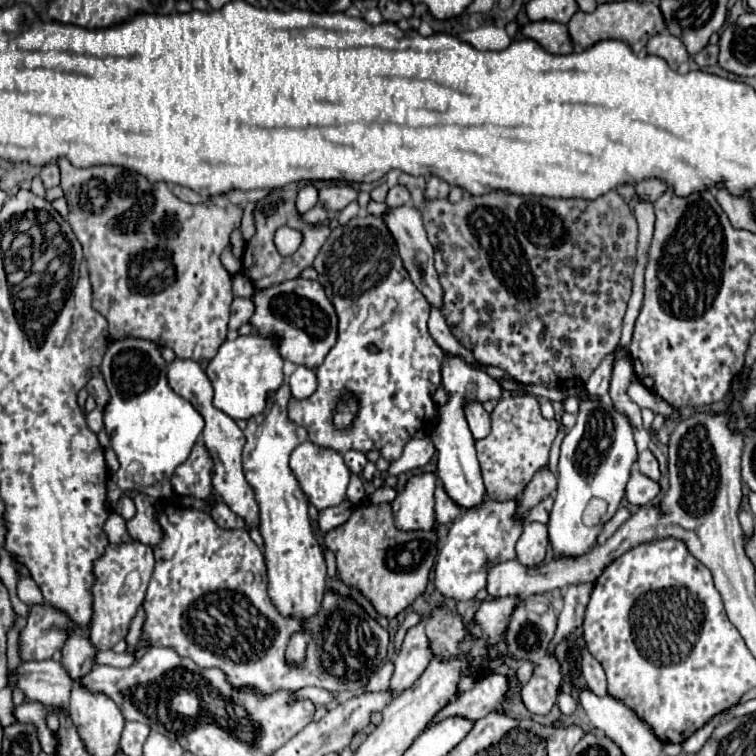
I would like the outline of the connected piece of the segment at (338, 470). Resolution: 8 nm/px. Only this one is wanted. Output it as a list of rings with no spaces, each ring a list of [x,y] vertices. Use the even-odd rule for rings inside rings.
[[[305,440],[291,454],[291,472],[299,480],[299,486],[305,492],[307,500],[317,510],[337,506],[337,504],[341,504],[345,500],[345,490],[347,490],[347,484],[349,484],[349,478],[351,478],[351,470],[345,464],[343,456],[337,454],[335,450],[325,450],[325,448],[313,446],[313,442]]]

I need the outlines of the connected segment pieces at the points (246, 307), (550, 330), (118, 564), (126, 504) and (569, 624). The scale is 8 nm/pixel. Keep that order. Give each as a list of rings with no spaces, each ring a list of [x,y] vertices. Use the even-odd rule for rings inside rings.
[[[235,298],[231,306],[231,320],[229,320],[229,332],[237,332],[241,324],[249,322],[255,312],[255,304],[251,298]]]
[[[409,174],[399,176],[399,184],[407,186],[413,194],[413,200],[421,208],[429,242],[435,248],[435,268],[439,282],[445,290],[445,320],[453,336],[473,352],[473,356],[487,366],[497,366],[505,370],[519,384],[543,384],[547,388],[577,388],[583,386],[595,368],[609,356],[621,340],[621,324],[631,296],[631,278],[637,252],[637,222],[623,198],[611,190],[595,200],[555,200],[555,198],[537,198],[537,196],[517,196],[503,190],[485,194],[485,196],[463,196],[461,202],[451,204],[447,200],[423,202],[425,178],[415,178]]]
[[[141,542],[131,544],[109,544],[105,554],[95,562],[95,584],[93,584],[93,622],[91,622],[91,642],[99,650],[111,650],[129,632],[131,620],[141,608],[147,592],[147,584],[153,572],[153,550]],[[139,572],[141,584],[135,592],[127,592],[127,576]]]
[[[121,496],[119,502],[117,502],[117,508],[115,508],[117,514],[121,514],[125,520],[131,520],[135,516],[135,504],[129,496]]]
[[[581,584],[581,586],[567,586],[563,590],[563,610],[559,614],[559,624],[557,624],[557,634],[553,638],[553,648],[569,634],[573,632],[577,626],[583,624],[583,616],[585,616],[585,608],[591,596],[593,584]]]

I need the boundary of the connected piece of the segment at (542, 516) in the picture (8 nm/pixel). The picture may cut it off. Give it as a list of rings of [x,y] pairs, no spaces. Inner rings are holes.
[[[545,498],[541,500],[537,506],[533,506],[527,514],[527,522],[541,522],[541,524],[547,524],[549,522],[549,512],[551,512],[551,506],[553,506],[553,498]]]

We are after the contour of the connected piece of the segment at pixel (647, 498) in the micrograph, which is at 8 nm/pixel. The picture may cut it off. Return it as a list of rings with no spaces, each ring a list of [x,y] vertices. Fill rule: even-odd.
[[[635,466],[631,470],[631,478],[627,484],[627,500],[633,506],[645,506],[651,504],[657,496],[659,496],[659,484],[653,482],[651,478],[647,478],[645,474],[639,472],[639,468]]]

